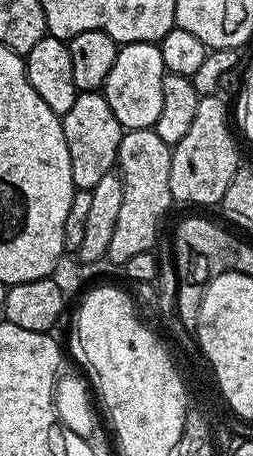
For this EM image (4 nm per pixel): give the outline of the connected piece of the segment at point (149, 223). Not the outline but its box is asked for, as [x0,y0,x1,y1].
[106,127,174,265]

